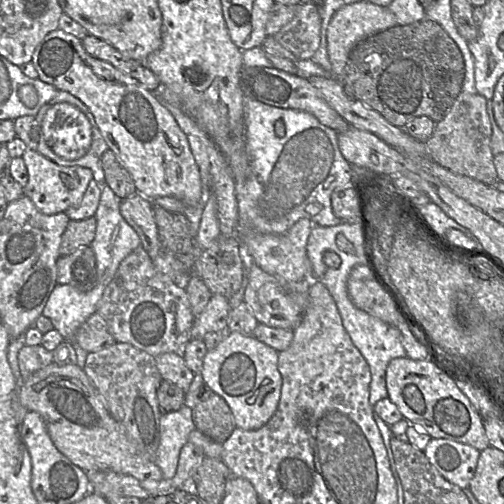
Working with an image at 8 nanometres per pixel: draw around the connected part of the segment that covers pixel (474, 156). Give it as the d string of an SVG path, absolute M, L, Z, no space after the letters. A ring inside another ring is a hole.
M460 93L447 115L436 123L433 135L425 141L430 159L453 173L468 176L490 187L498 181L491 152L492 128L487 99L480 94Z

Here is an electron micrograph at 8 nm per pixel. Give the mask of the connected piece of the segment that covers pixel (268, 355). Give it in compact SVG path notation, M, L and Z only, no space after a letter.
M228 332L216 348L205 354L200 375L205 386L225 400L237 428L257 430L276 412L282 388L278 353L253 335Z

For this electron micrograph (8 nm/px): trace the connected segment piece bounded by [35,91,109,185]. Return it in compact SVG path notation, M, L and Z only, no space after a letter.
M58 91L50 102L39 109L35 119L41 126L36 148L40 154L61 166L89 168L93 172L93 180L99 185L104 183L101 156L109 148L85 104L68 92Z

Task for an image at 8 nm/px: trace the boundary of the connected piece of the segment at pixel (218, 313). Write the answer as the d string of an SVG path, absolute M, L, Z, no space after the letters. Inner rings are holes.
M212 295L205 309L195 319L191 338L203 340L209 333L226 331L230 311L229 299L220 295Z

